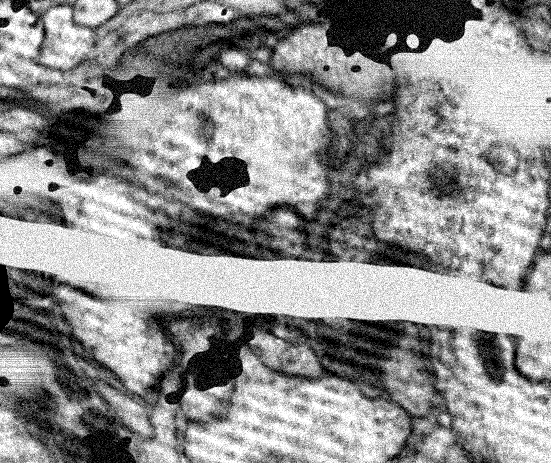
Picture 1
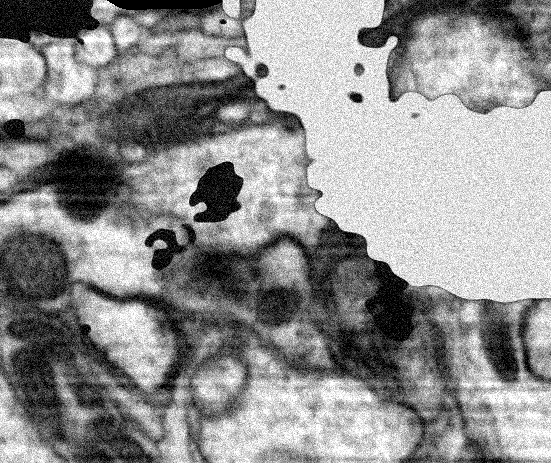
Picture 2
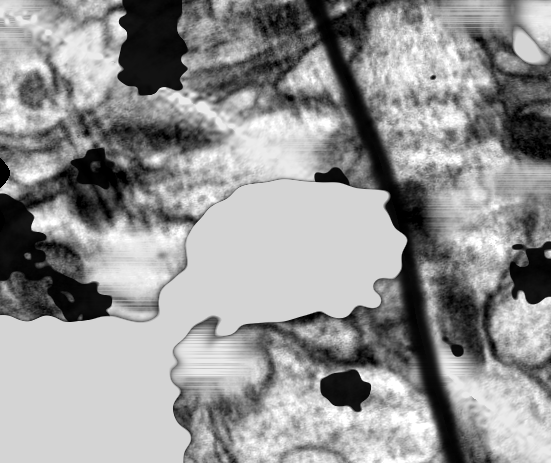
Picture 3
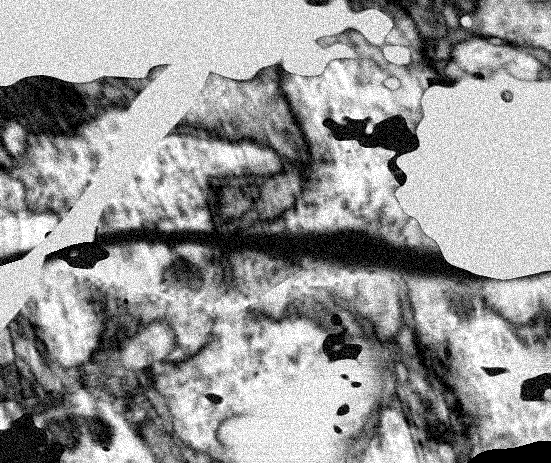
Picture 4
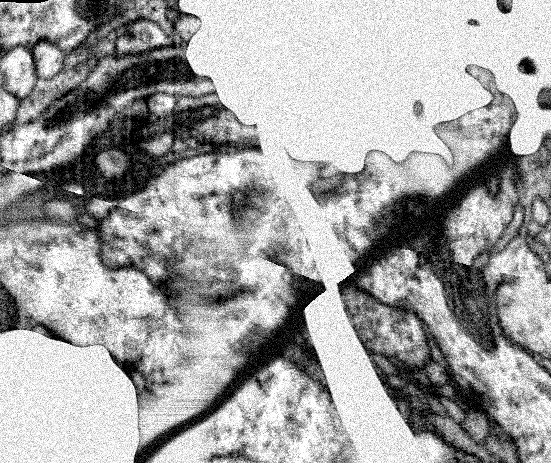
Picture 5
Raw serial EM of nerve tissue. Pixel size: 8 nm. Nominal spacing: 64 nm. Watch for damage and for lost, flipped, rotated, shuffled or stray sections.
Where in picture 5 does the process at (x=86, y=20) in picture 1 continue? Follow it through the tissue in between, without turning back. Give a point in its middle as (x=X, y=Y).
(x=18, y=72)

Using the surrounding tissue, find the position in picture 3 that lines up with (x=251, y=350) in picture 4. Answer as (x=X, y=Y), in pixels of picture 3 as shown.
(x=314, y=385)

